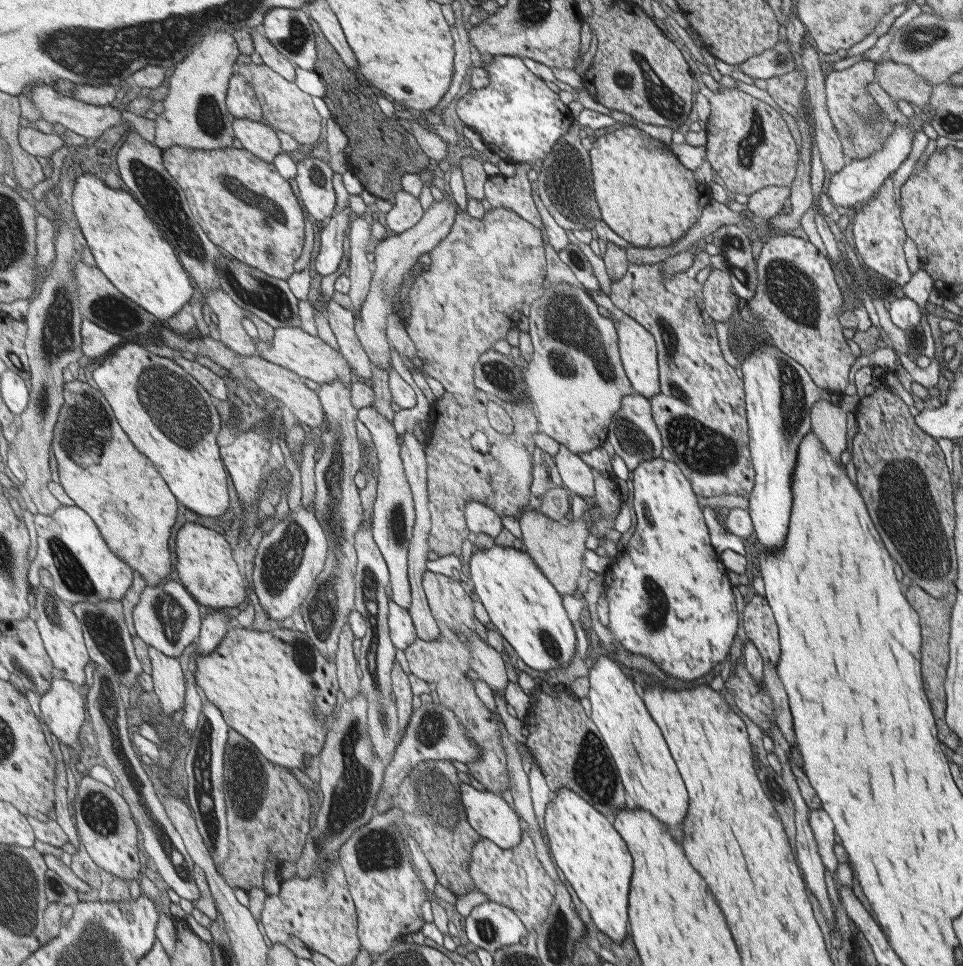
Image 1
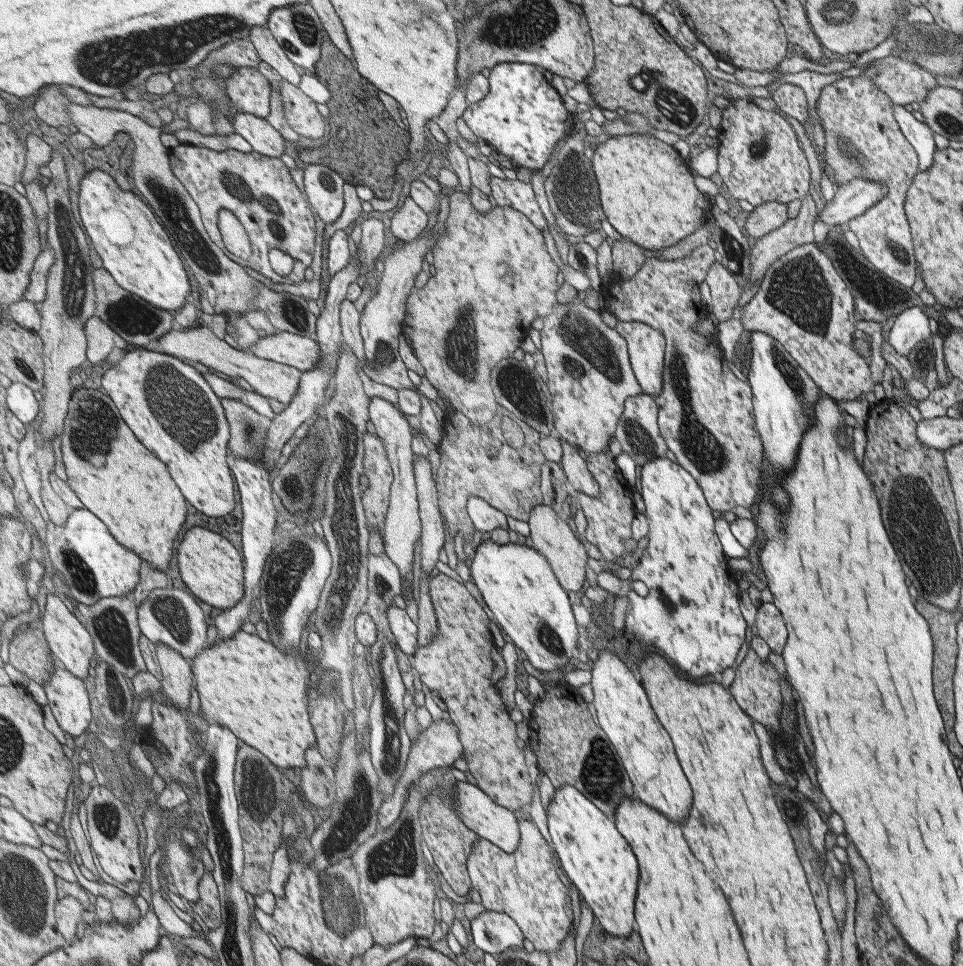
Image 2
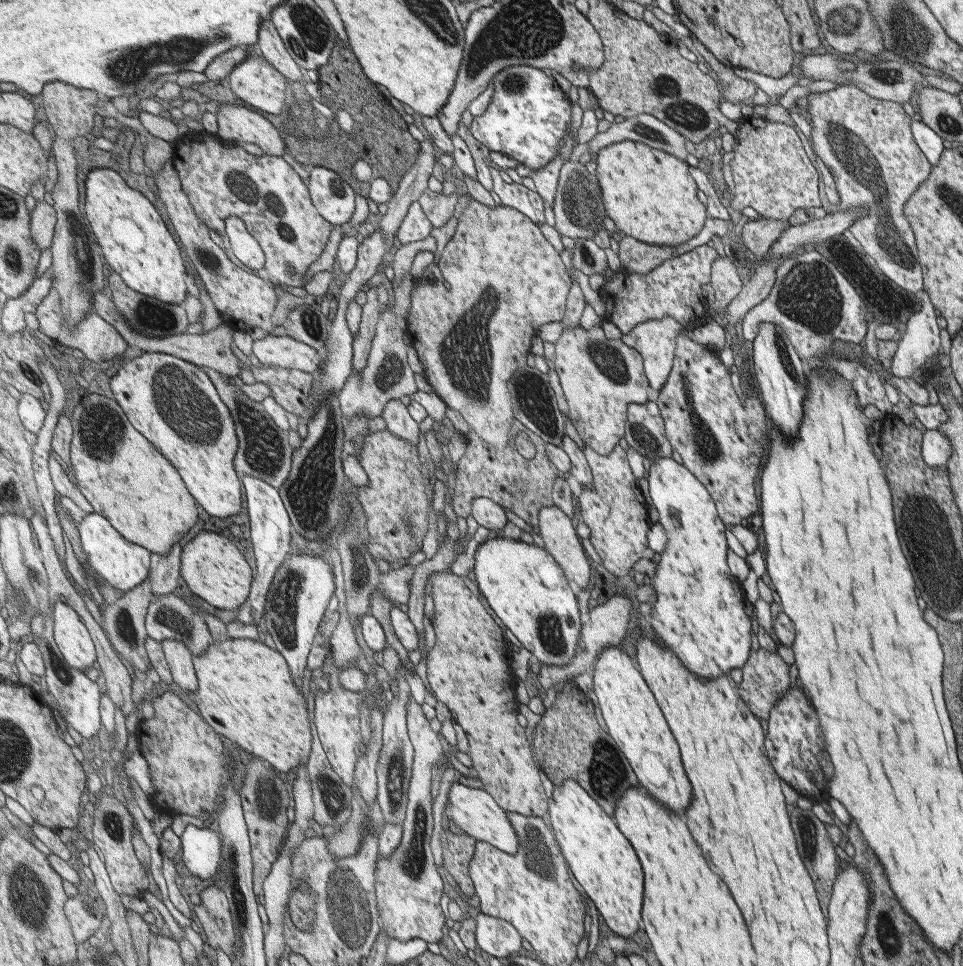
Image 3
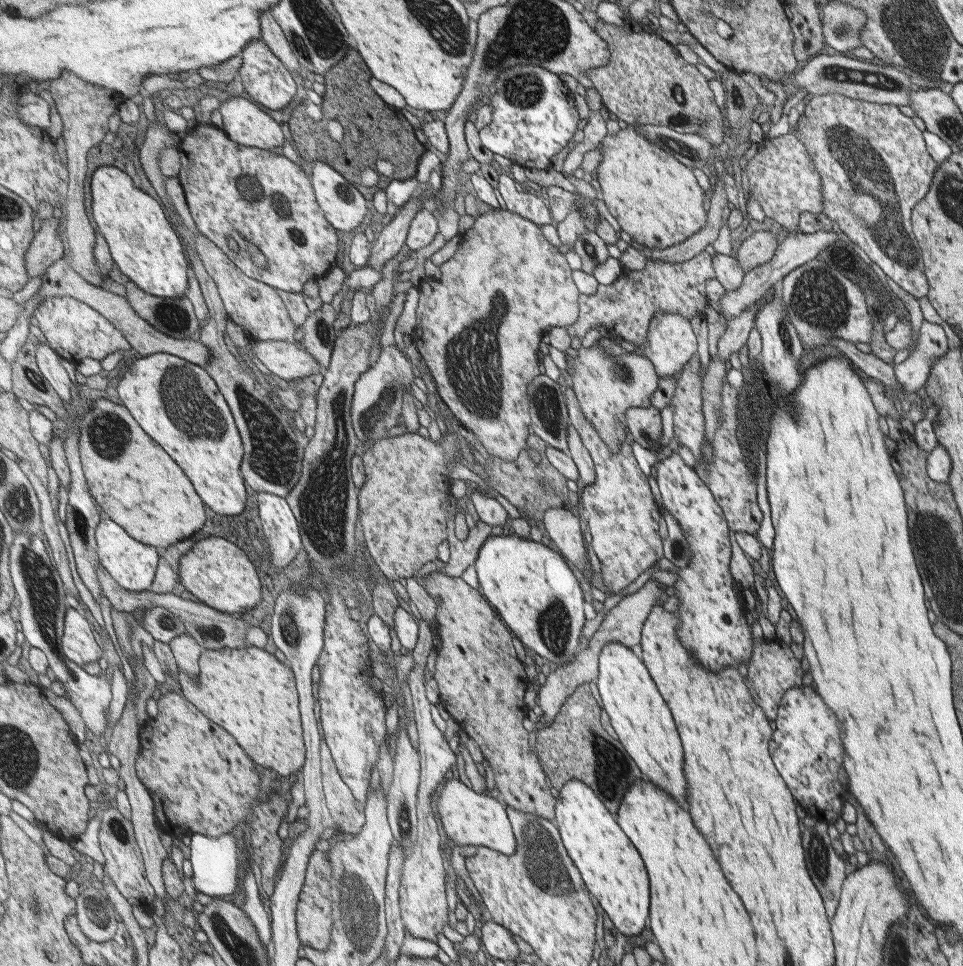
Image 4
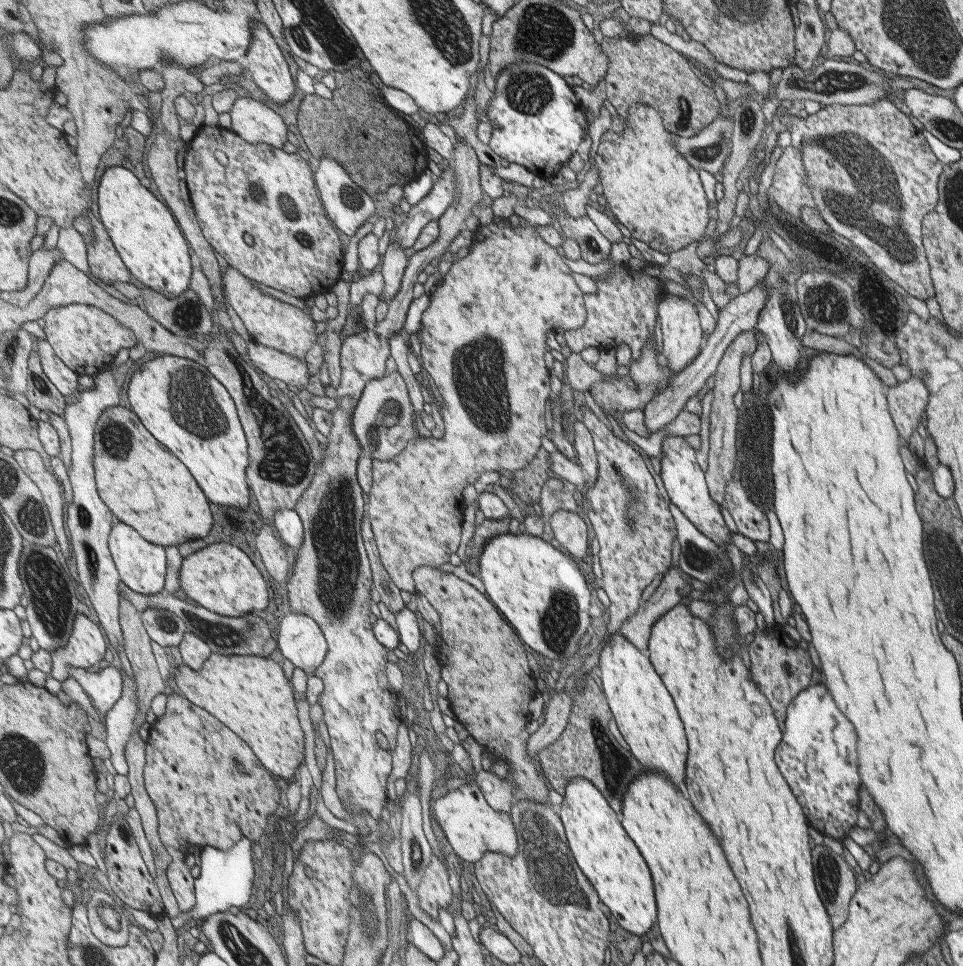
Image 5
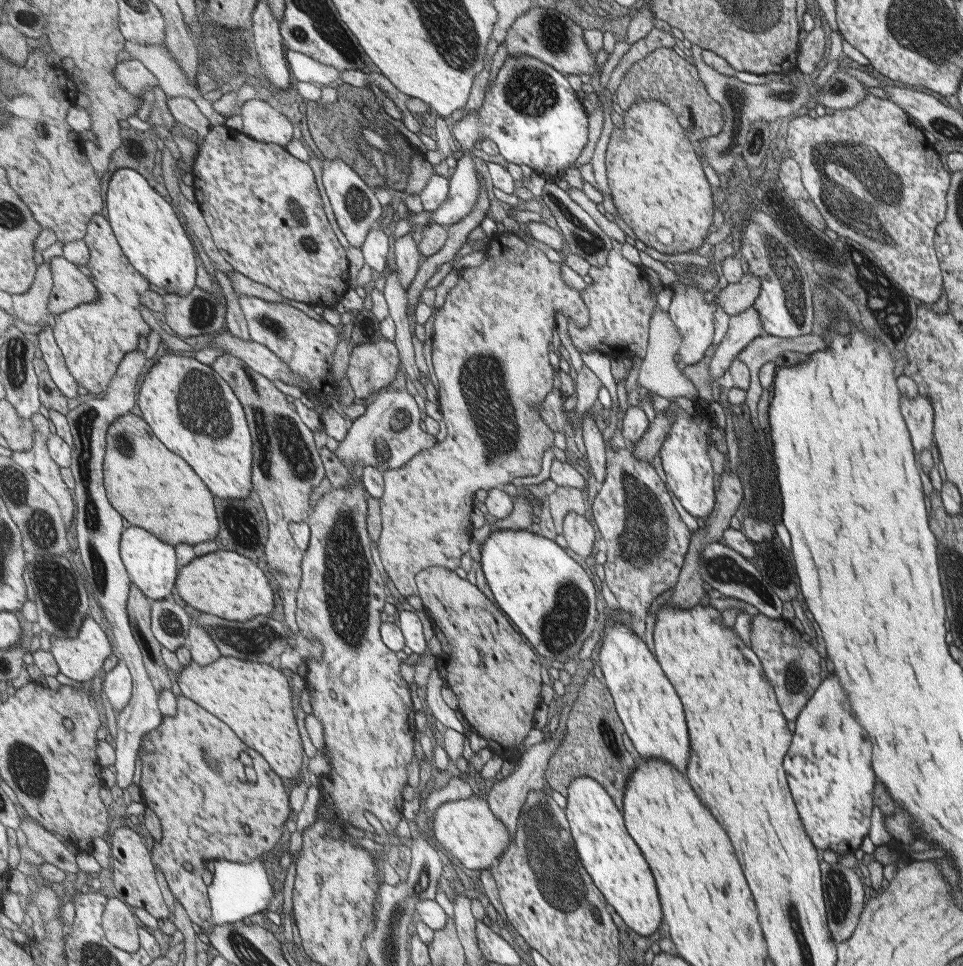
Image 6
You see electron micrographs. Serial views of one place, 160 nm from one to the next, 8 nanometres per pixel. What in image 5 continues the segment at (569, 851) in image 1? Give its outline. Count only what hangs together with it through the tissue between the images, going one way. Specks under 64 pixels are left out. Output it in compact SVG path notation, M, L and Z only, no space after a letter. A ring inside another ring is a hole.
M583 777L572 778L564 788L562 804L559 808L563 826L566 827L567 842L579 862L579 868L599 890L599 899L607 902L613 920L627 932L641 936L655 922L655 898L653 884L645 862L641 860L637 848L623 832L617 814L609 808L603 795Z

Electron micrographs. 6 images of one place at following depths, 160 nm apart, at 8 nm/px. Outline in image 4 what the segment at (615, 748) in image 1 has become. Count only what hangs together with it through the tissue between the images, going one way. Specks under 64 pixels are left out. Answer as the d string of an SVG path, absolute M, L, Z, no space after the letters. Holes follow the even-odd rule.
M608 642L600 646L597 652L594 663L598 666L595 684L601 700L599 707L605 710L605 714L609 714L611 728L617 732L617 740L637 764L641 774L649 782L655 782L655 786L659 786L661 790L667 790L667 794L671 794L671 798L675 798L675 802L679 802L679 806L687 810L685 780L681 772L683 752L679 736L669 708L659 696L645 665L622 643Z

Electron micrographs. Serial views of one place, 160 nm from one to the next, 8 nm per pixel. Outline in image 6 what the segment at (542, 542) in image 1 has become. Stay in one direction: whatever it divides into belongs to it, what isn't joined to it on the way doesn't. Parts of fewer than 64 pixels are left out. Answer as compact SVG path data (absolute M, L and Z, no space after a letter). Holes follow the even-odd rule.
M568 512L563 517L563 538L565 539L569 550L579 554L579 556L589 556L595 538L593 526L585 520L583 515L576 512Z

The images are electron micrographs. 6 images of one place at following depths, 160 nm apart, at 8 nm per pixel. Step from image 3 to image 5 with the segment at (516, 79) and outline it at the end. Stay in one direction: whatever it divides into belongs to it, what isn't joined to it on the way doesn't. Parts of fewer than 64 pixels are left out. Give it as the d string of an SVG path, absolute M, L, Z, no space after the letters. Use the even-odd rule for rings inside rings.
M523 62L503 69L495 76L496 89L494 97L487 106L485 118L491 120L494 126L490 148L508 162L515 162L526 166L531 172L542 178L550 178L561 170L569 156L579 146L588 123L583 118L579 108L579 100L573 96L571 88L565 84L563 75L537 63Z

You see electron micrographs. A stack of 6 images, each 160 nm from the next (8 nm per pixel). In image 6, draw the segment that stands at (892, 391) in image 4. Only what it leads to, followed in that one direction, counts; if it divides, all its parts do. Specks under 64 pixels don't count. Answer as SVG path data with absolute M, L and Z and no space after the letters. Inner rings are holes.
M917 394L915 399L909 399L907 396L899 396L899 412L905 422L905 428L909 432L913 450L921 453L922 450L928 450L933 444L933 412L929 401L925 396Z

